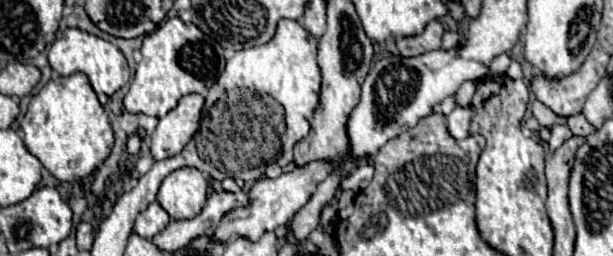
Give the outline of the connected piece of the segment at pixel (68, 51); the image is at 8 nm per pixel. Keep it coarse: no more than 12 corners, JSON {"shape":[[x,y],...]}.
{"shape":[[68,28],[50,48],[60,76],[82,72],[96,94],[130,82],[124,54]]}

